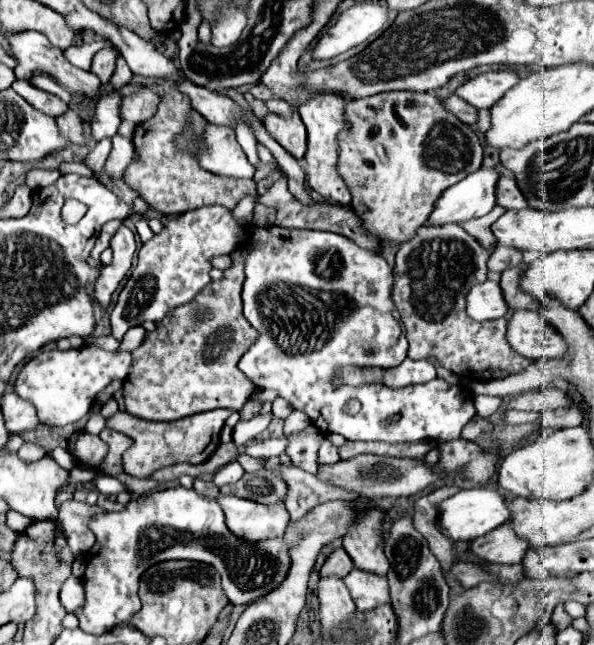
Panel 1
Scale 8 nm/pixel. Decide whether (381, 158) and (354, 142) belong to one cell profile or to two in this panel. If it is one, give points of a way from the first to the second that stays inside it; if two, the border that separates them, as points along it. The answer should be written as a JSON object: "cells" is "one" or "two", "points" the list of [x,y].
{"cells":"one","points":[[376,144]]}

